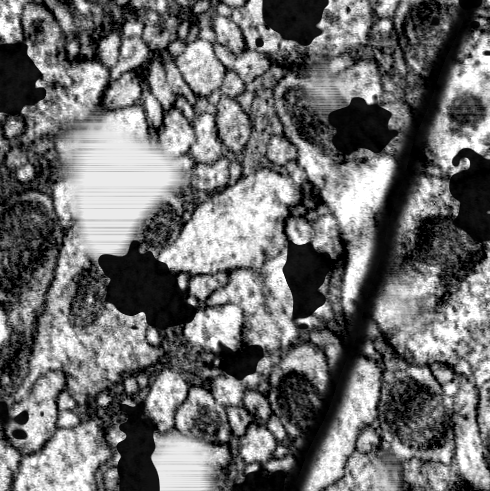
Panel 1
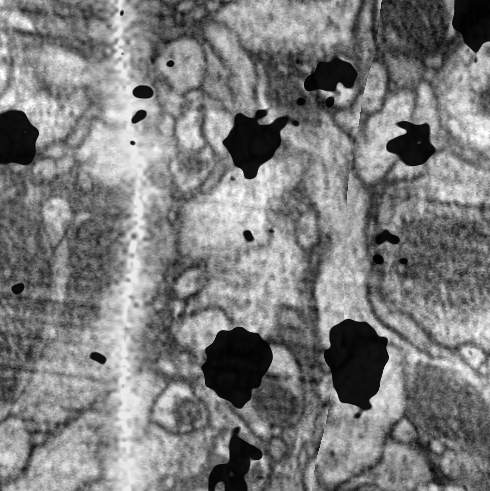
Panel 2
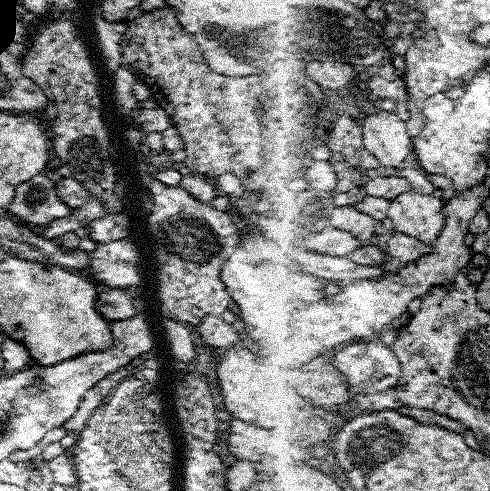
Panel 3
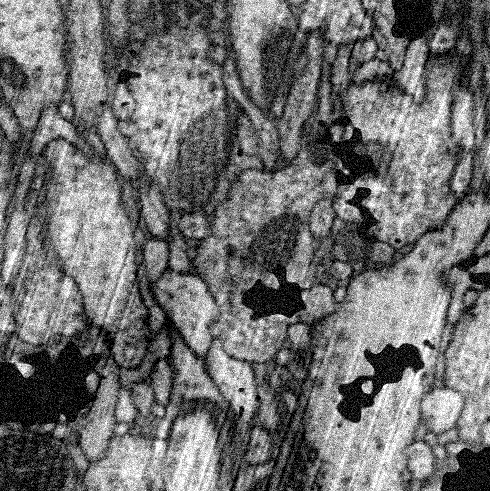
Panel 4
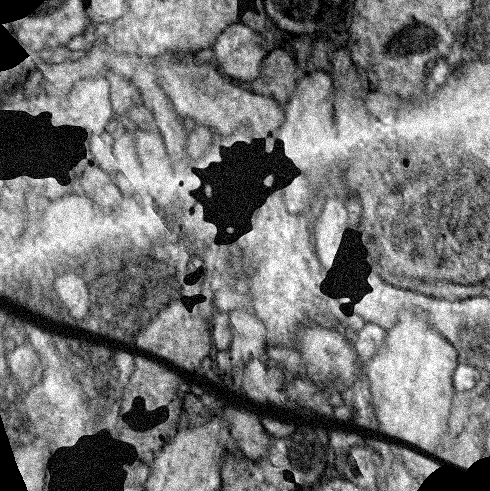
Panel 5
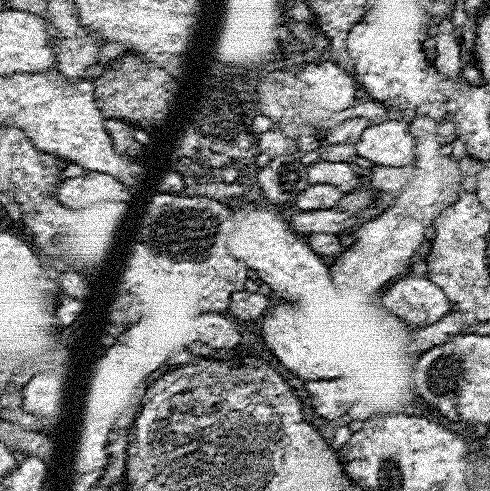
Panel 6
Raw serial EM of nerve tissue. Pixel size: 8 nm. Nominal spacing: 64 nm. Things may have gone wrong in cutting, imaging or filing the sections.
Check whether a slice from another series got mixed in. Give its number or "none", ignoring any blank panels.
4

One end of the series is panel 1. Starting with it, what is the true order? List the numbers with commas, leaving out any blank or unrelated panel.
1, 2, 5, 3, 6

